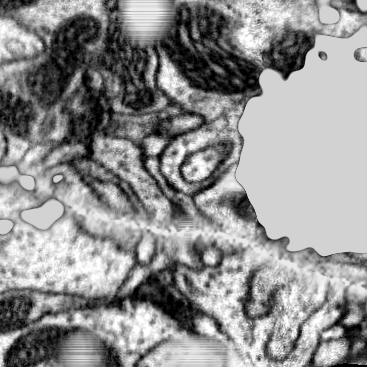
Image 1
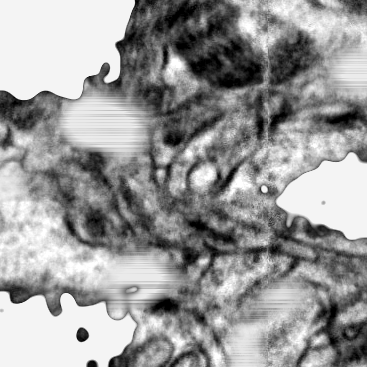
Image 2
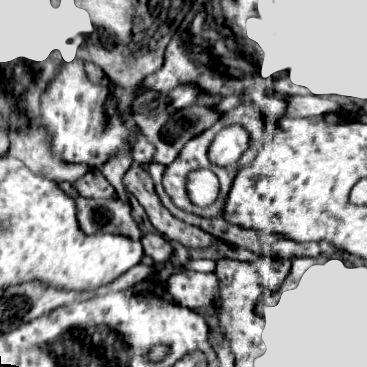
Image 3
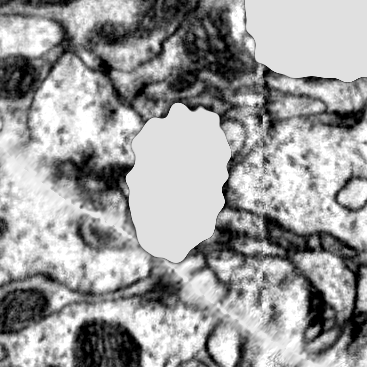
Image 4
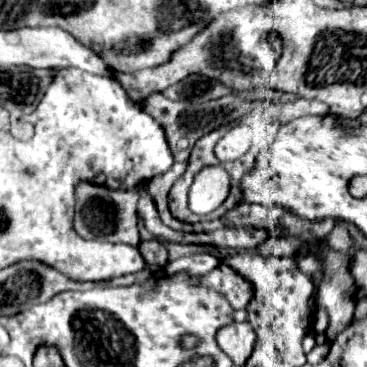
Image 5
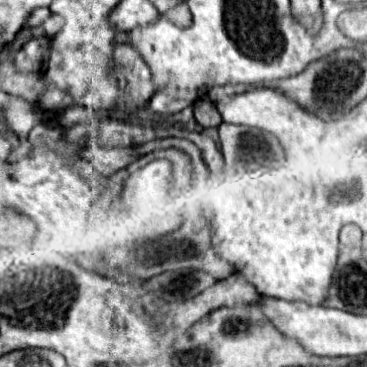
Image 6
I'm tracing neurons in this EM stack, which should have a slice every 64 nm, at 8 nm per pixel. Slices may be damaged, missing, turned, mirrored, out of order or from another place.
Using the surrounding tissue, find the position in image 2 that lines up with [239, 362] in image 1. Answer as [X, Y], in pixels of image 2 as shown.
[222, 365]

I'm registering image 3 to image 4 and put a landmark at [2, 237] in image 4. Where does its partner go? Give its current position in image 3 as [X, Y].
[7, 236]

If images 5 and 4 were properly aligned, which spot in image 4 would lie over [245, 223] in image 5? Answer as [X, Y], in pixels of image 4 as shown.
[237, 222]

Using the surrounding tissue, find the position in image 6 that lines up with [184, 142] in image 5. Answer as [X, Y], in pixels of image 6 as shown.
[197, 222]

